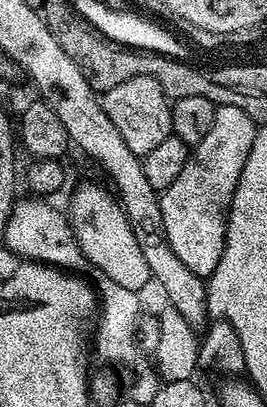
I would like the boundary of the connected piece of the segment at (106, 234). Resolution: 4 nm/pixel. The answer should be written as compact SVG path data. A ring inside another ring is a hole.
M84 184L75 190L68 207L72 234L85 261L100 270L107 281L139 293L148 282L151 283L149 264L146 263L141 245L134 237L129 218L121 208L119 199L109 192L96 184Z

